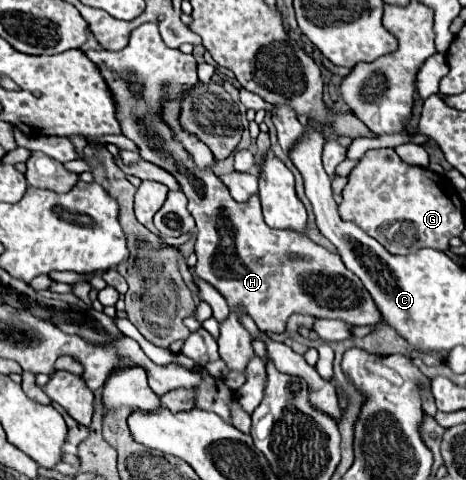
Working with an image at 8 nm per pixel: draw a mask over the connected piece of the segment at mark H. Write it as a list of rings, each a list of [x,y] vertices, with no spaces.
[[[151,23],[137,27],[129,37],[129,45],[121,51],[87,49],[85,55],[99,69],[115,99],[115,119],[119,119],[121,135],[137,145],[141,159],[169,171],[187,195],[187,209],[197,223],[195,273],[211,283],[229,305],[229,317],[221,321],[217,343],[219,355],[231,371],[245,371],[245,363],[253,355],[253,335],[241,325],[241,313],[247,313],[259,331],[273,333],[283,333],[293,313],[341,319],[353,325],[377,325],[383,321],[369,291],[343,265],[339,255],[329,253],[297,231],[267,227],[257,195],[251,195],[245,203],[233,201],[221,179],[207,167],[199,169],[175,139],[175,133],[163,121],[161,109],[167,99],[199,83],[193,55],[169,49]]]

